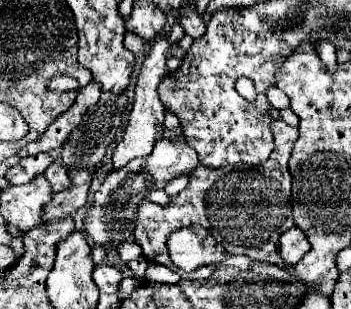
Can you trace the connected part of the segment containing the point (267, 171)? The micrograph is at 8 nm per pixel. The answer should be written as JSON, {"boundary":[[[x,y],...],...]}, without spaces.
{"boundary":[[[272,119],[270,129],[274,133],[274,151],[268,157],[266,163],[260,165],[226,165],[226,167],[208,167],[208,165],[198,165],[188,177],[190,183],[184,191],[180,191],[176,197],[170,199],[168,205],[156,205],[150,201],[144,201],[136,213],[136,227],[134,227],[134,237],[136,241],[142,245],[142,253],[146,259],[154,261],[154,263],[162,263],[166,267],[174,267],[170,265],[168,259],[168,247],[166,241],[170,237],[170,233],[192,225],[192,223],[200,223],[202,227],[208,227],[212,237],[218,239],[224,249],[228,251],[228,255],[248,255],[250,259],[262,259],[266,263],[274,263],[280,269],[292,269],[282,257],[280,257],[280,245],[278,245],[278,235],[282,233],[282,225],[284,221],[292,221],[292,205],[290,205],[290,185],[292,185],[292,177],[288,171],[288,157],[292,153],[294,141],[298,137],[298,127],[290,127],[288,123],[284,123],[282,119]]]}

